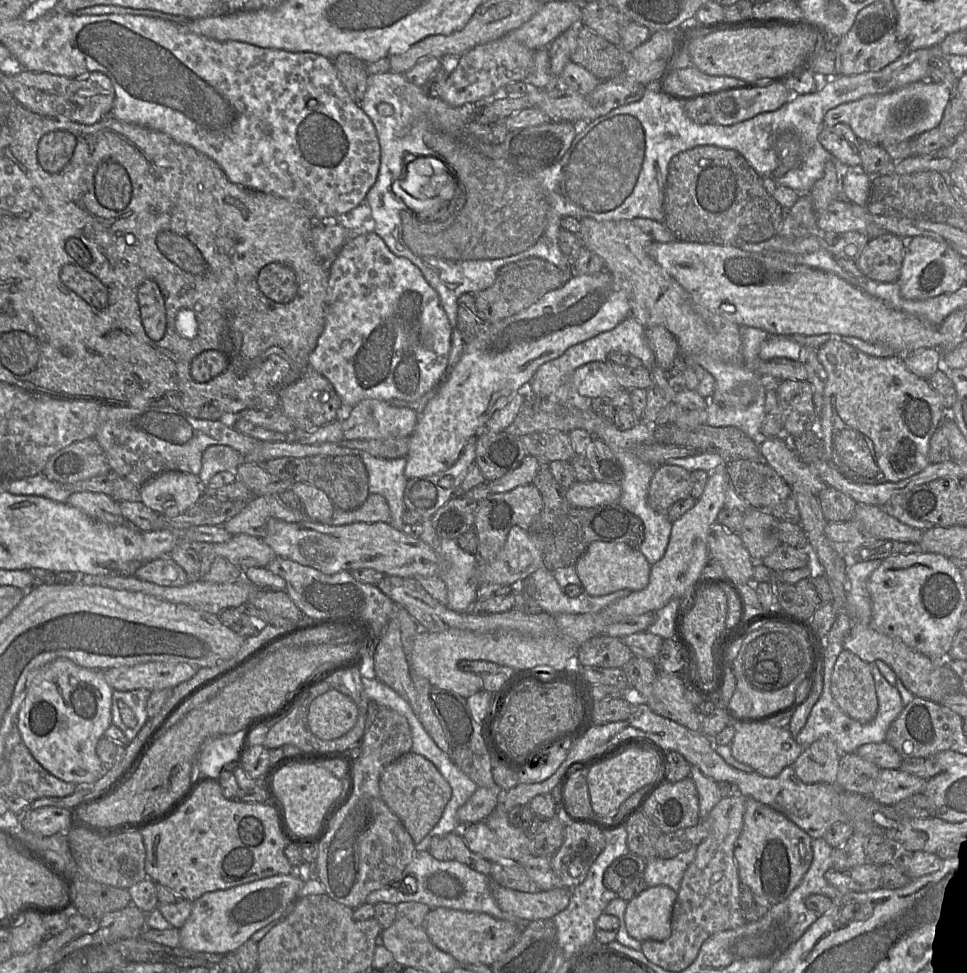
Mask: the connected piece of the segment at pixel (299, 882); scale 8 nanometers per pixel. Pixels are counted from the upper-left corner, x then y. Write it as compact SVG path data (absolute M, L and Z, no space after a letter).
M304 872L276 875L226 890L207 892L193 901L192 911L179 929L180 948L194 952L227 954L236 952L251 936L272 921L278 919L287 906L297 899L297 892L304 884Z

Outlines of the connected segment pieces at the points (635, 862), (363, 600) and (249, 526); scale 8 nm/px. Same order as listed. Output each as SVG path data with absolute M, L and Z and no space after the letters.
M628 852L607 867L603 875L604 886L617 893L633 880L643 877L645 867L644 858Z
M281 557L271 560L266 568L286 581L285 591L306 617L315 619L357 616L368 621L374 631L384 633L395 602L376 585L356 580L350 571L344 570L327 575L315 568L303 566L298 562Z
M253 496L240 513L222 526L232 536L248 534L263 539L267 533L267 521L270 518L296 523L306 519L306 516L305 512L291 510L283 506L277 496Z

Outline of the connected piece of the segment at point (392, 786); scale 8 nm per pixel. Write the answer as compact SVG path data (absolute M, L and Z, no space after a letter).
M412 751L384 768L379 780L380 794L389 809L401 820L415 844L439 822L451 798L452 789L435 765Z

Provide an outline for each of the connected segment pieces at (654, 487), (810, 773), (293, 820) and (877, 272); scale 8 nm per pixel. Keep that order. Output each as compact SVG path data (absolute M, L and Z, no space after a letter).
M671 464L658 466L650 480L648 503L659 513L667 513L677 501L691 495L691 472Z
M826 736L814 741L793 763L797 777L806 784L835 784L842 753Z
M296 764L280 770L274 777L274 790L282 800L286 819L296 836L313 837L344 792L344 783L320 765Z
M885 233L870 239L855 261L858 269L868 278L884 283L899 279L906 240Z

